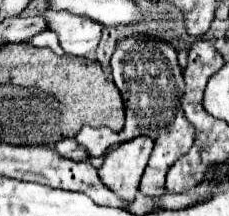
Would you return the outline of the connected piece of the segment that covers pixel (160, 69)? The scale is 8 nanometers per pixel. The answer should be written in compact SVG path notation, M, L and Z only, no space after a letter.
M133 34L119 40L111 56L111 68L115 86L119 88L125 102L127 112L125 128L119 134L115 134L109 128L93 130L91 126L83 126L81 132L77 134L77 142L85 146L91 156L103 156L105 150L109 150L115 144L129 142L137 136L149 136L155 142L155 148L148 161L147 173L141 178L139 190L147 196L159 196L163 194L165 174L169 166L173 166L177 158L187 154L195 140L195 130L191 122L187 122L181 108L181 94L185 90L185 82L183 70L177 62L177 50L169 42L163 42L159 38Z

